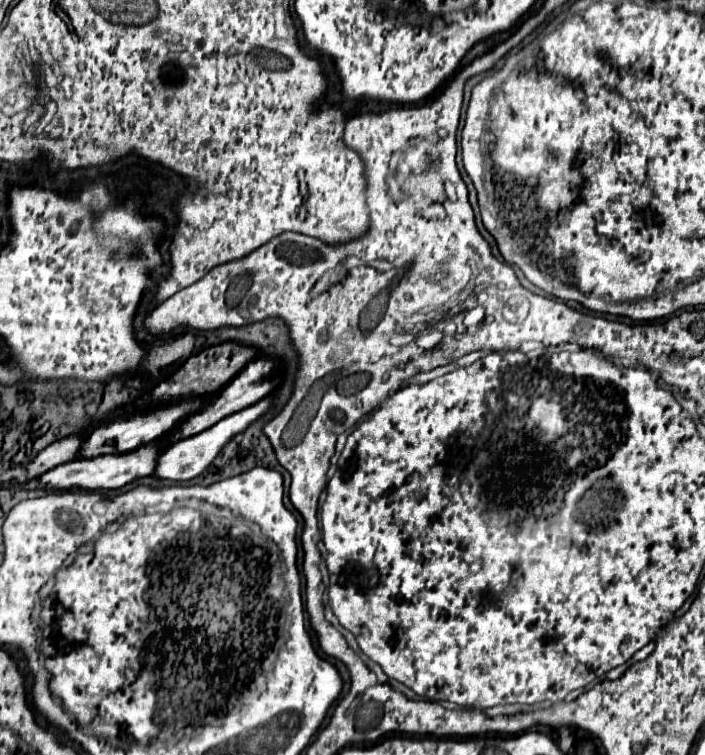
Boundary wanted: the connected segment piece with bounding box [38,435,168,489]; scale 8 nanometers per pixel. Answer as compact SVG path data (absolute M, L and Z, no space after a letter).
M168 435L150 441L148 445L142 445L134 451L120 453L120 455L104 455L104 457L92 457L92 459L76 459L64 465L58 465L56 469L50 469L42 477L38 477L38 485L48 485L56 489L72 489L72 487L84 487L84 489L118 489L138 477L152 475L156 471L160 455L168 449Z

